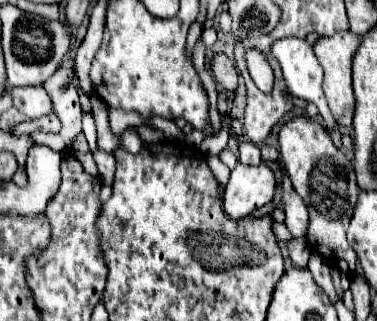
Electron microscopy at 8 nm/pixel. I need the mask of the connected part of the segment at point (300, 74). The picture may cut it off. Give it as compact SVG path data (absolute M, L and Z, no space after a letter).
M277 39L271 45L271 55L279 61L285 85L293 97L311 101L317 105L321 117L325 119L325 125L329 131L337 131L337 121L331 117L327 103L323 101L321 91L321 79L323 69L317 61L317 57L311 53L311 45L305 39Z

